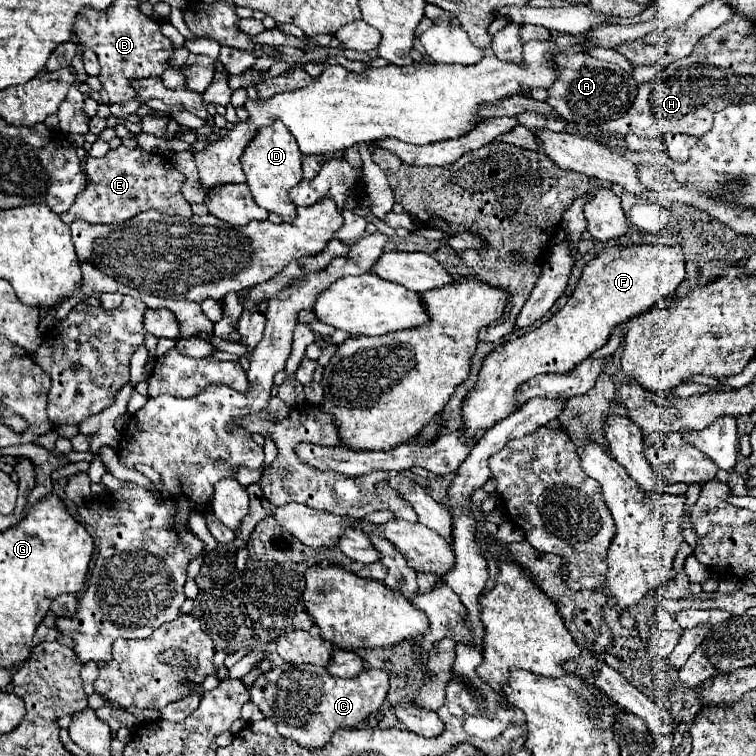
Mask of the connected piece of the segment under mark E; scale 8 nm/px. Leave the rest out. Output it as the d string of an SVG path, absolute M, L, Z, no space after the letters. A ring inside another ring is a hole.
M120 145L118 149L108 151L108 155L102 159L94 159L88 155L82 163L82 171L88 185L82 195L76 197L74 205L60 215L68 225L76 219L94 223L122 223L152 207L168 215L182 215L186 219L192 215L190 203L180 193L186 177L174 167L172 159L166 153L150 153L140 147L128 149Z

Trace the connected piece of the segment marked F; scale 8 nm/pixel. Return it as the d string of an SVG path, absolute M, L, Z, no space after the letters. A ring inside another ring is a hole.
M646 243L644 245L630 245L630 247L614 245L614 247L606 247L604 251L600 251L584 267L574 295L550 321L542 323L538 329L534 329L518 339L506 341L494 353L486 355L482 369L480 369L480 375L478 375L478 381L470 389L468 397L464 399L464 407L462 407L466 437L476 435L476 431L490 429L500 419L508 417L516 409L516 387L522 381L528 381L530 377L540 375L540 373L566 373L566 371L570 371L574 365L588 359L596 349L606 345L608 337L612 335L612 331L618 325L626 323L636 313L644 313L654 303L658 303L666 295L674 293L676 287L684 281L684 275L686 275L684 265L686 265L686 257L684 257L684 251L680 245L646 245Z

